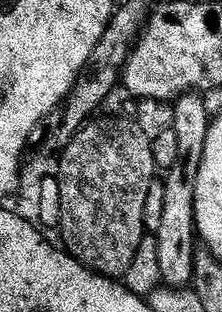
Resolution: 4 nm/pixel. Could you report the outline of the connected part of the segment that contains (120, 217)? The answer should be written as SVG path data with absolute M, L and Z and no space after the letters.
M103 117L89 121L78 131L78 135L74 135L69 145L63 146L64 154L59 154L62 215L58 234L64 240L63 248L74 260L81 261L87 269L93 269L103 277L122 279L126 271L130 271L130 263L134 263L138 243L142 243L146 236L146 195L150 195L150 183L157 180L158 170L154 163L150 133L136 121L127 121L124 117Z

